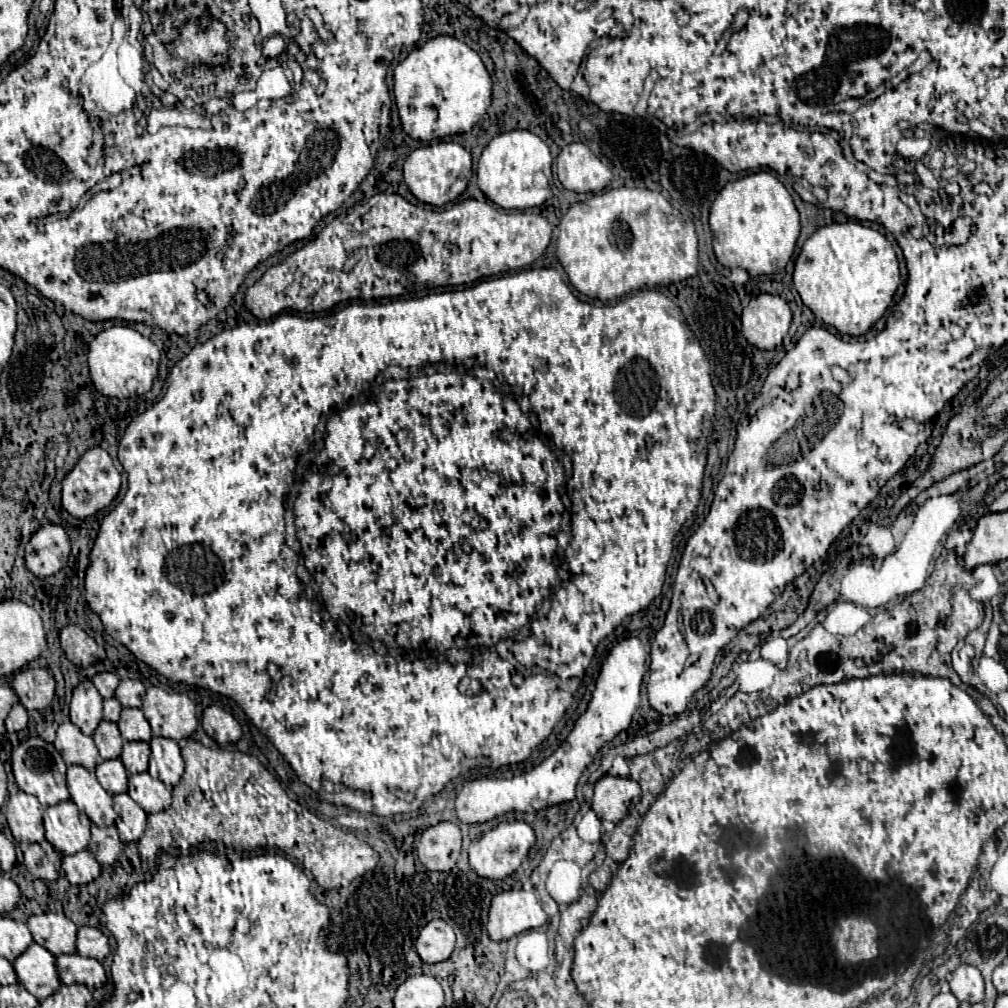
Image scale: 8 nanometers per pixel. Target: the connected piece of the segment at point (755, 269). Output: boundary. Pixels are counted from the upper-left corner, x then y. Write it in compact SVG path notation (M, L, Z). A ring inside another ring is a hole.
M754 172L734 182L728 182L720 190L720 194L710 206L710 228L714 234L714 240L712 240L714 254L722 266L726 268L738 266L748 270L750 276L760 276L760 274L780 272L790 262L796 248L796 240L800 236L800 216L792 202L790 192L776 176L772 176L770 172Z

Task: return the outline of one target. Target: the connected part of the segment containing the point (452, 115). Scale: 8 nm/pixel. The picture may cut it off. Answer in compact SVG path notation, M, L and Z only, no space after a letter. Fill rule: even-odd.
M436 36L428 40L422 48L412 50L406 60L402 60L394 70L394 98L400 112L402 128L414 140L434 140L446 138L462 132L470 132L472 126L486 114L492 102L492 80L482 64L480 56L466 46L464 42L456 40L454 36Z

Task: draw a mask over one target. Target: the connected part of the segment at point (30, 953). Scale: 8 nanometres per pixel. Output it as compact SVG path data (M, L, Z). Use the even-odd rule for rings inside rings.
M36 942L14 960L14 970L18 982L38 1000L48 998L62 986L56 970L56 956Z

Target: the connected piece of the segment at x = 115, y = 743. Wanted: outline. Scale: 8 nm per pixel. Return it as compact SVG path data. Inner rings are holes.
M102 720L92 738L94 738L94 742L96 742L98 750L100 750L100 756L102 756L104 760L120 758L124 740L122 740L122 736L120 736L120 732L118 732L118 726L116 726L114 722Z

